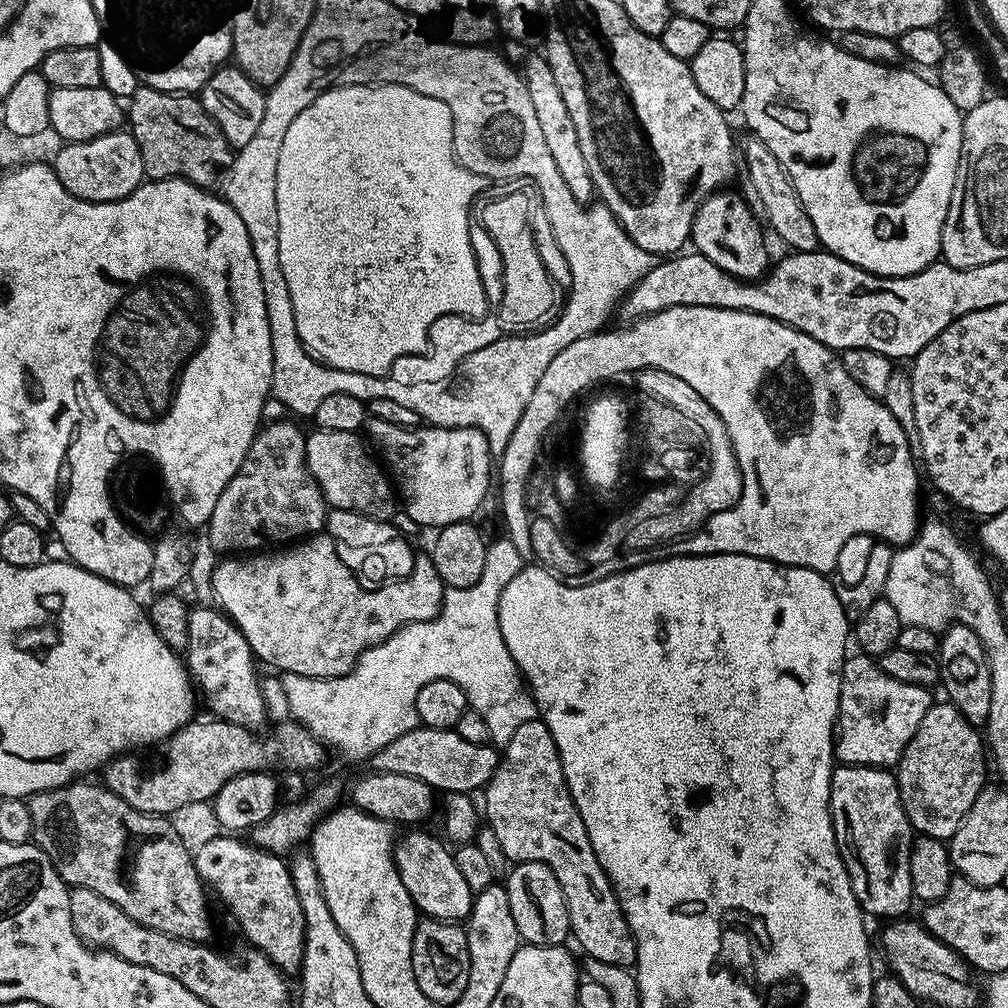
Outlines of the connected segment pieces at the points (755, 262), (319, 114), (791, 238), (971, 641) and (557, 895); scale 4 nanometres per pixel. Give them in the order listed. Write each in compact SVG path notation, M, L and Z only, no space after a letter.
M728 191L714 192L697 206L692 222L691 247L710 258L714 266L722 266L726 274L734 274L734 278L759 280L770 267L768 248L764 245L765 229L747 199L741 193L739 196L736 192Z
M346 84L333 86L323 92L286 129L282 150L278 153L278 262L282 262L282 275L286 278L286 290L290 290L290 302L294 306L294 326L305 348L322 364L338 370L350 370L354 374L386 376L403 356L427 353L428 331L432 322L442 315L464 315L470 319L482 319L489 315L488 292L480 277L480 264L472 249L472 232L468 229L468 211L474 201L485 191L483 176L466 170L456 161L454 150L454 122L450 118L450 106L438 98L418 94L401 84Z
M748 138L744 144L744 168L748 171L747 185L758 193L762 202L759 211L763 219L768 219L767 227L785 244L785 249L793 252L815 252L821 247L818 230L814 230L814 222L810 222L810 214L802 206L782 162L770 154L770 146L755 138Z
M952 624L939 637L938 659L940 661L940 683L944 688L947 703L952 704L966 718L966 722L977 726L988 723L990 714L990 686L992 675L988 665L988 651L982 646L978 634L965 624Z
M525 860L517 863L516 868L506 879L506 887L510 894L510 910L514 914L514 922L518 925L518 934L526 944L559 944L565 943L570 936L568 926L568 907L562 894L562 886L558 886L558 878L544 864Z

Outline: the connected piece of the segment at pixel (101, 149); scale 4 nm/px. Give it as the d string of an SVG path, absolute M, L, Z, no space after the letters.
M128 130L111 132L77 144L65 143L54 167L56 177L70 194L90 202L114 202L126 198L146 179L142 150L138 150L138 142Z

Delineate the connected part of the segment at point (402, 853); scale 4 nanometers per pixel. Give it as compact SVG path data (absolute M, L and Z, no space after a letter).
M424 830L405 831L408 833L401 840L399 837L394 844L396 869L398 878L402 878L402 886L406 886L417 913L434 920L467 921L474 893L462 879L455 855L450 848L448 852L449 845L439 835L431 836L428 832L420 831Z

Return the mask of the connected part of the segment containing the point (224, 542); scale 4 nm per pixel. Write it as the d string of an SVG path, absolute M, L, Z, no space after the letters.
M288 420L265 423L256 433L250 450L246 450L246 458L242 458L238 474L226 482L226 490L222 490L214 505L214 514L210 514L206 525L208 540L214 551L224 552L220 554L252 554L269 546L288 546L301 538L325 531L330 505L308 469L305 429L300 429L298 425L291 424L296 422Z

